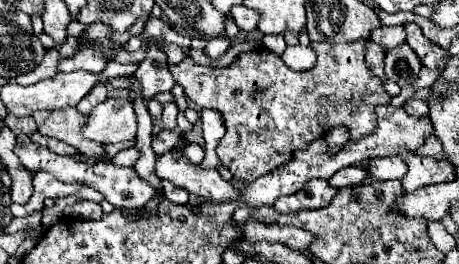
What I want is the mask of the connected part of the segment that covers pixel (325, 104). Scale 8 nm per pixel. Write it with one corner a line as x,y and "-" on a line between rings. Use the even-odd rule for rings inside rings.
358,40
350,44
316,42
312,44
312,48
318,52
318,66
306,72
290,70
280,56
276,56
264,46
256,46
250,52
242,52
226,68
200,66
192,58
184,58
180,64
168,64
168,68
174,80
186,90
186,98
190,98
200,108
212,108
222,114
226,134
222,136
216,154
220,162
232,172
234,180
250,184
256,178
280,168
284,162
290,162
296,150
304,150
308,142
326,136
334,126
348,128
350,140
360,140
364,138
364,134
372,134
372,130
376,128
374,108
380,104
388,104
392,96
384,90
382,80
374,76
370,66
366,64
366,44
368,40
-
258,84
264,84
264,94
256,94

